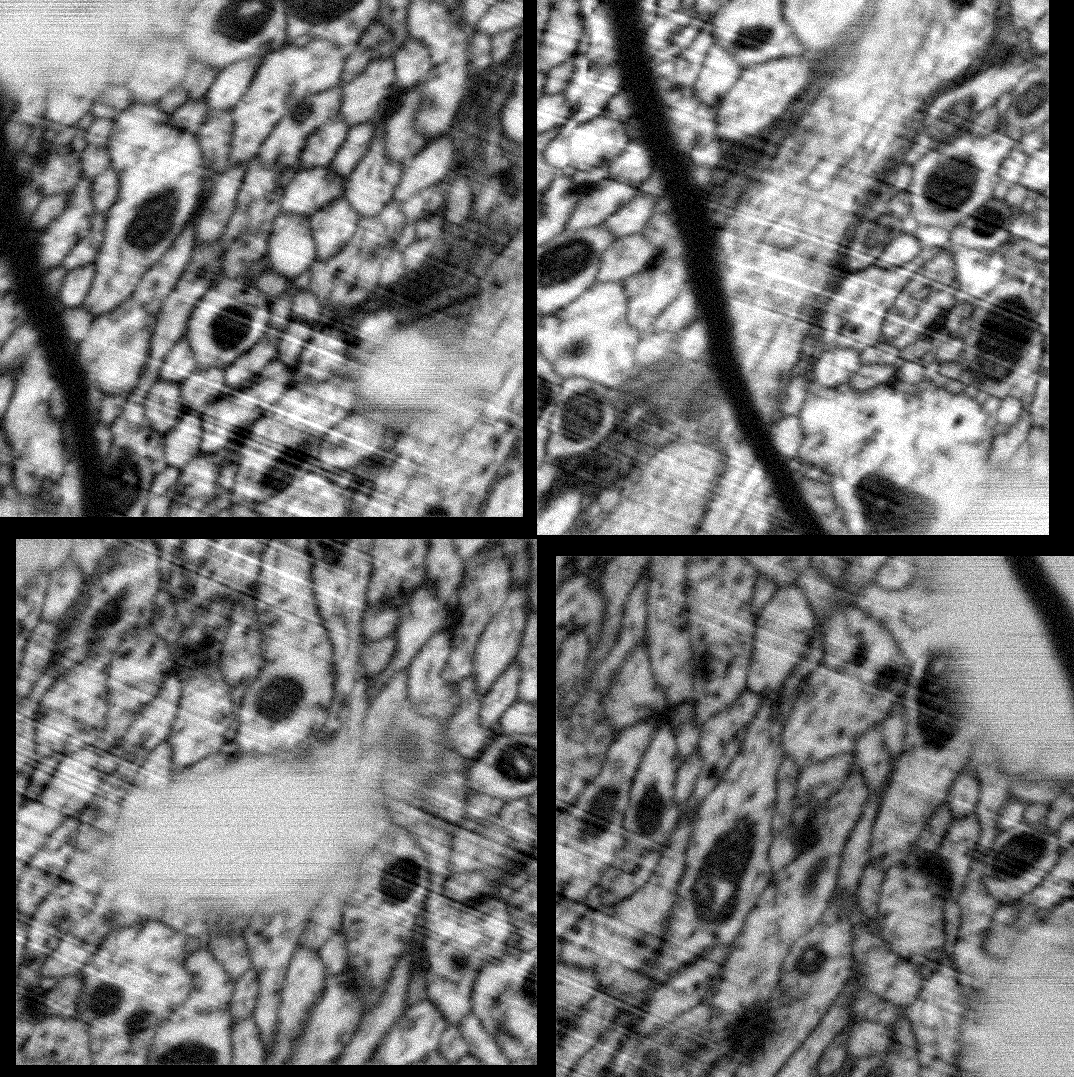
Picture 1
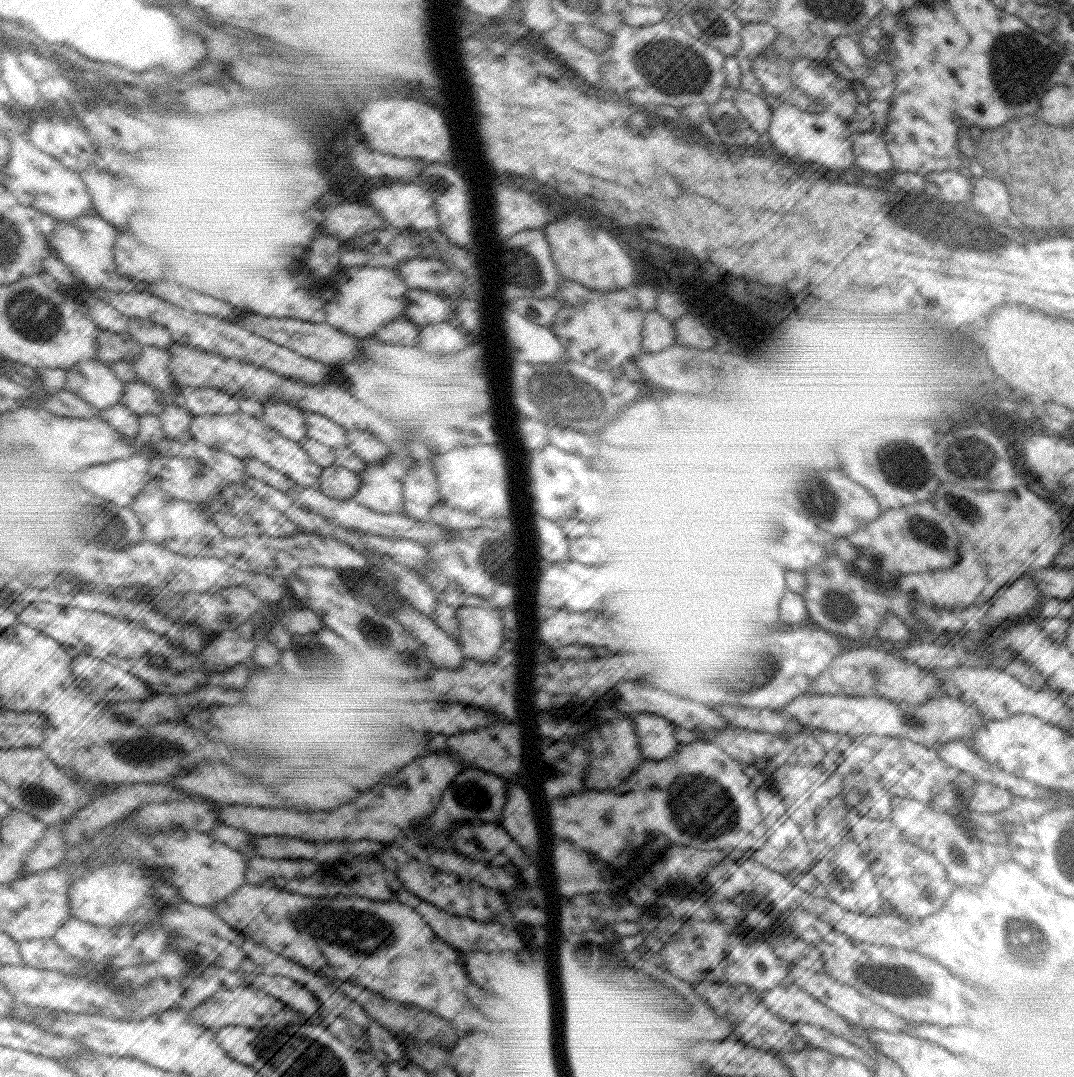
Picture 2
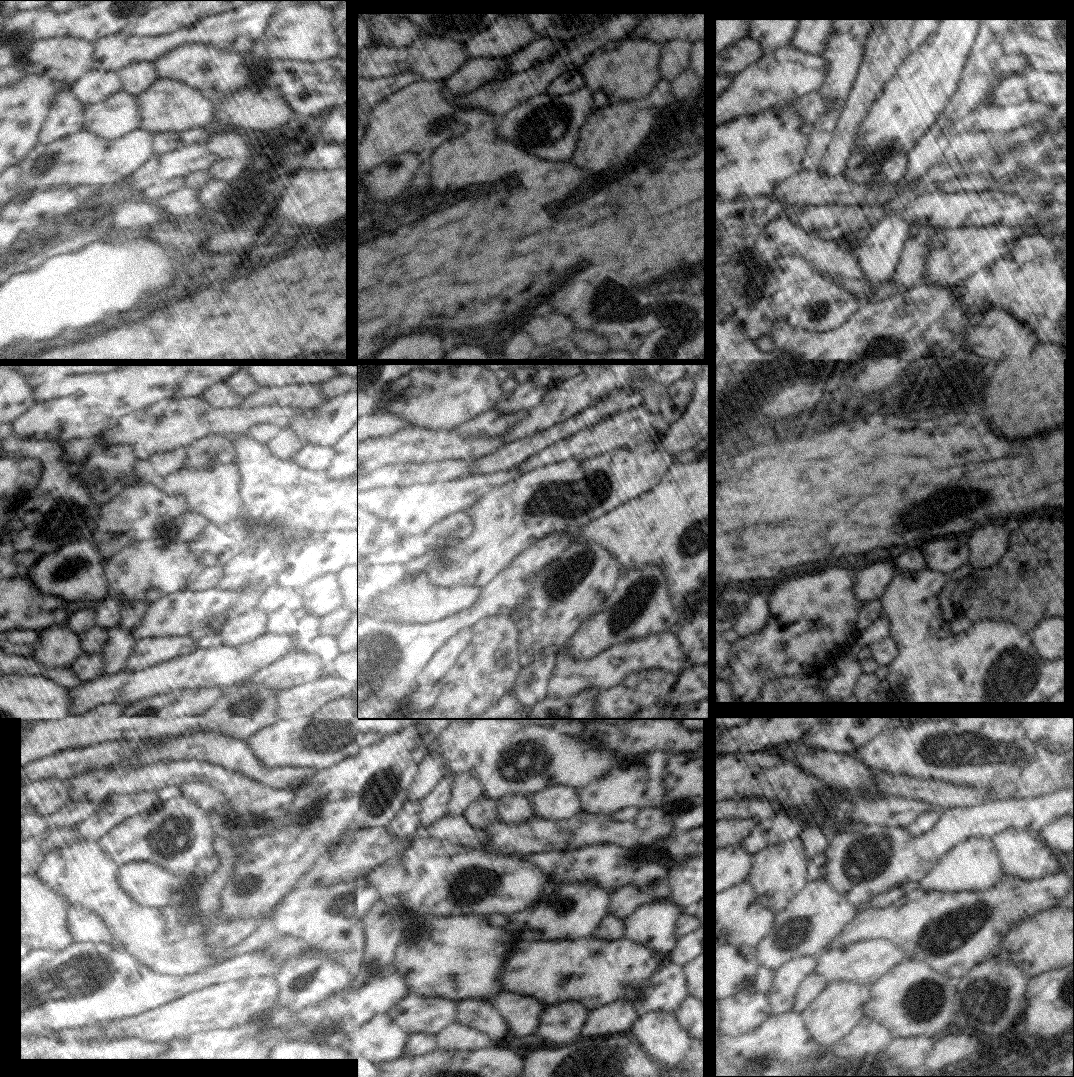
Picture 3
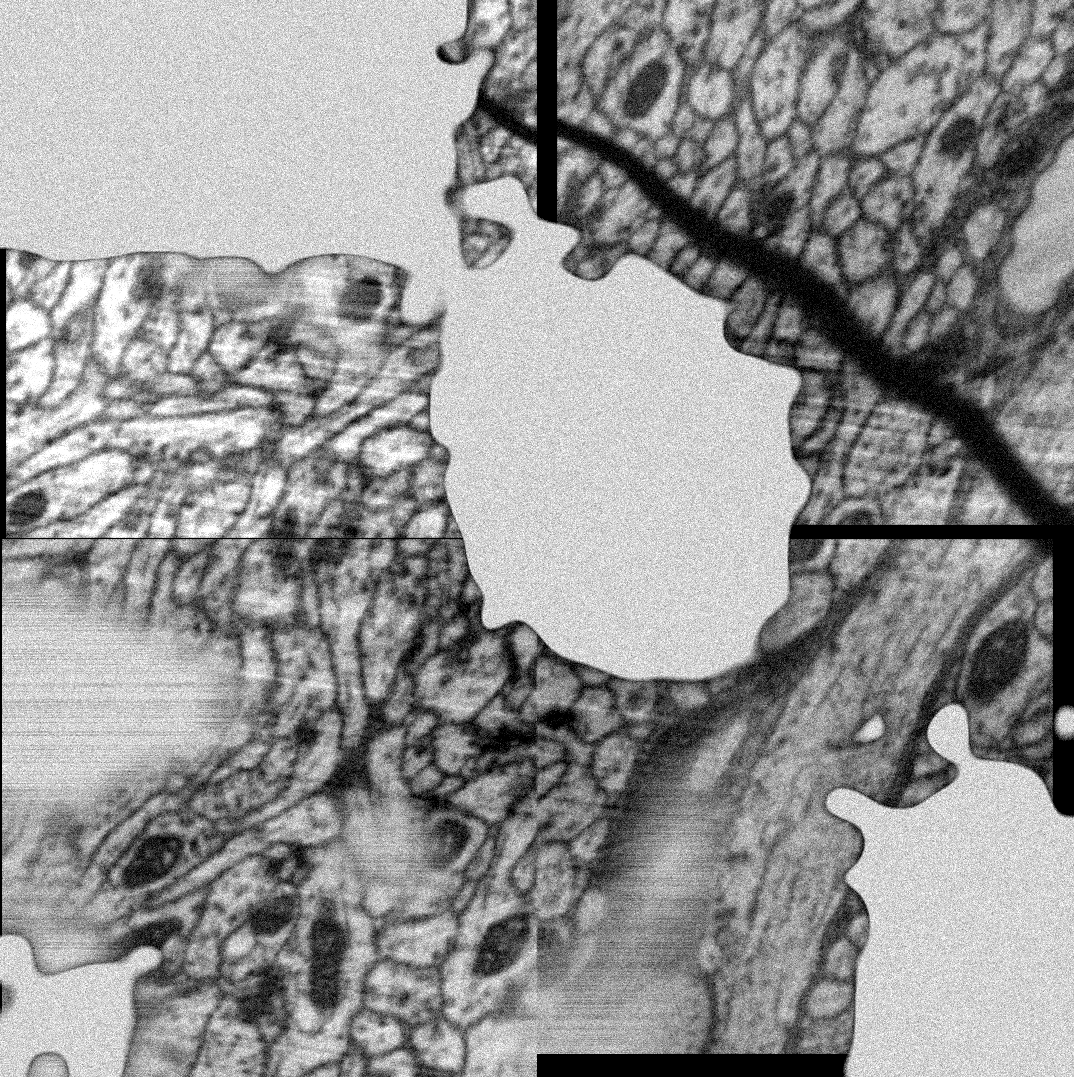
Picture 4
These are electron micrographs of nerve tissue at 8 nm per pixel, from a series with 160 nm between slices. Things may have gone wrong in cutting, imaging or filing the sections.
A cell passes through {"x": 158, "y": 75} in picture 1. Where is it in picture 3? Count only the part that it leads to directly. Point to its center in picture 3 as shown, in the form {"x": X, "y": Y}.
{"x": 58, "y": 646}

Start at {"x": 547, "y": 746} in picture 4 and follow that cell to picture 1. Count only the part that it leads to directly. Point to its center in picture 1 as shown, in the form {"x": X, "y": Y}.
{"x": 612, "y": 196}

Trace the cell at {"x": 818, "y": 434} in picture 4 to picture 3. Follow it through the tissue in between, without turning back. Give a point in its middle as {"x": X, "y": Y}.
{"x": 374, "y": 63}

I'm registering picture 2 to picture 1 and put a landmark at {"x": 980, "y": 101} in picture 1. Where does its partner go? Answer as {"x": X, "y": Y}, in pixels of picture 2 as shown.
{"x": 589, "y": 51}

